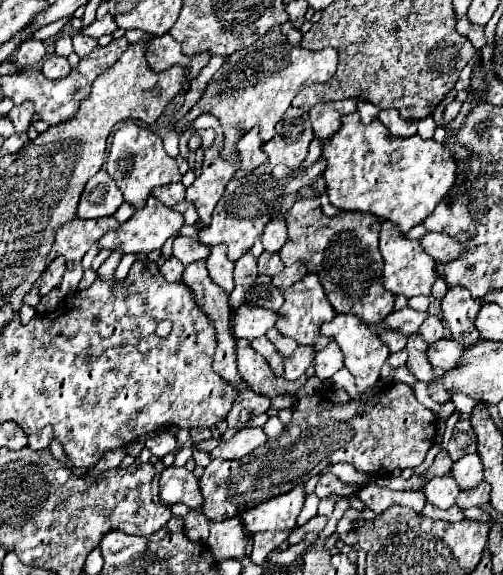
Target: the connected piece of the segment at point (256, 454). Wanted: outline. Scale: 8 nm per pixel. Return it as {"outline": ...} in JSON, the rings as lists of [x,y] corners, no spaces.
{"outline":[[[386,384],[374,404],[352,400],[344,390],[320,390],[312,396],[302,396],[292,412],[292,422],[286,426],[286,434],[278,440],[268,440],[264,446],[260,446],[260,450],[254,450],[252,454],[248,454],[248,458],[242,458],[240,462],[212,460],[204,468],[204,474],[200,478],[204,504],[200,506],[200,512],[210,522],[234,518],[268,498],[292,490],[292,486],[300,484],[300,480],[308,480],[310,476],[316,476],[324,468],[338,462],[352,464],[358,472],[366,472],[370,476],[380,476],[380,472],[392,472],[394,468],[414,468],[422,464],[426,452],[432,448],[436,438],[436,416],[414,398],[412,388],[406,384]]]}

